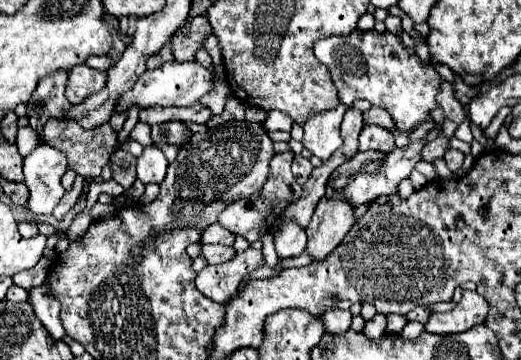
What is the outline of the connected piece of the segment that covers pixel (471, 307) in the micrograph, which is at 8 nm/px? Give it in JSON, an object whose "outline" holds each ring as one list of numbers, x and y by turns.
{"outline":[[465,290,457,308,447,314,433,314,425,324,425,330,433,334,465,332,475,324,483,324,487,310,489,310,489,304,483,296,479,296,477,292]]}

